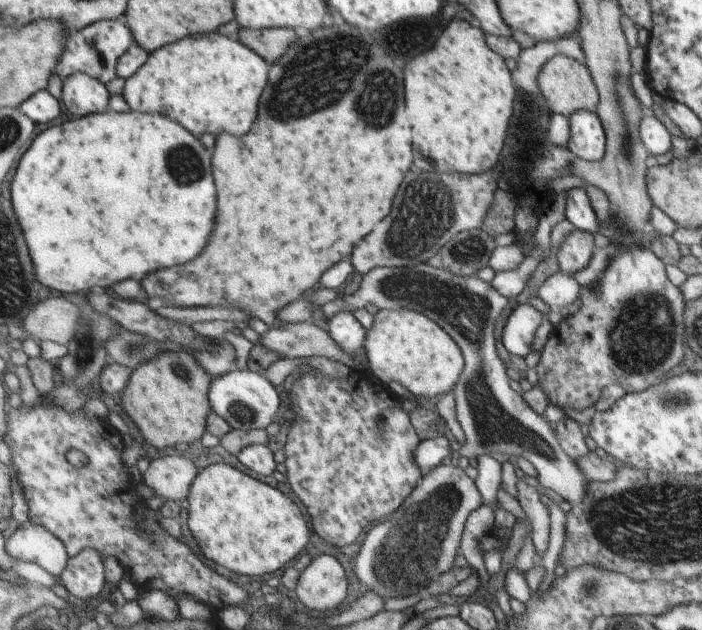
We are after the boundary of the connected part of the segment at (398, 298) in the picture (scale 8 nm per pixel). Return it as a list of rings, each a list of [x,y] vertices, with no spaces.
[[[426,263],[414,267],[377,267],[363,276],[361,287],[354,294],[340,295],[324,304],[320,325],[325,326],[324,322],[335,313],[349,311],[353,314],[367,304],[374,304],[378,309],[407,309],[425,315],[441,326],[460,348],[465,366],[453,392],[457,420],[466,435],[466,442],[460,449],[462,457],[472,460],[491,454],[506,460],[511,456],[523,456],[538,471],[540,489],[545,494],[570,504],[578,503],[585,496],[585,486],[590,481],[585,480],[576,461],[563,452],[549,421],[534,412],[521,393],[512,390],[508,368],[499,358],[494,328],[509,304],[508,298],[476,275],[457,276]]]

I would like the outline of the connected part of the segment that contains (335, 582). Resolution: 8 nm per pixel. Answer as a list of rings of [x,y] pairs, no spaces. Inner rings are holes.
[[[317,556],[300,573],[296,597],[308,610],[321,613],[337,610],[348,596],[348,580],[334,556]]]

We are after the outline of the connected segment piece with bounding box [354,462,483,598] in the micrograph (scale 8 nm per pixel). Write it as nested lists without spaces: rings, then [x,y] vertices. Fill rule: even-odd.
[[[444,462],[432,470],[425,471],[419,484],[398,510],[390,514],[386,522],[375,523],[366,534],[358,554],[358,564],[354,566],[358,582],[362,582],[369,593],[372,593],[372,590],[382,590],[382,597],[384,594],[390,594],[390,598],[394,598],[394,594],[402,597],[427,591],[433,582],[454,567],[467,518],[482,504],[483,500],[475,486],[475,480],[472,480],[462,468]]]

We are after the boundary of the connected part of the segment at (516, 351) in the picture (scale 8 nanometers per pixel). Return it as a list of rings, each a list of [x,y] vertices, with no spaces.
[[[524,298],[512,312],[503,329],[503,346],[512,356],[522,359],[531,353],[532,342],[543,315],[533,308]]]

